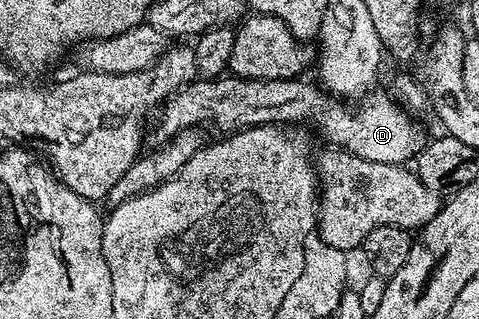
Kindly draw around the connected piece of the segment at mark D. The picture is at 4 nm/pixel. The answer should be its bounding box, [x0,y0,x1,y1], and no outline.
[158,74,428,165]

